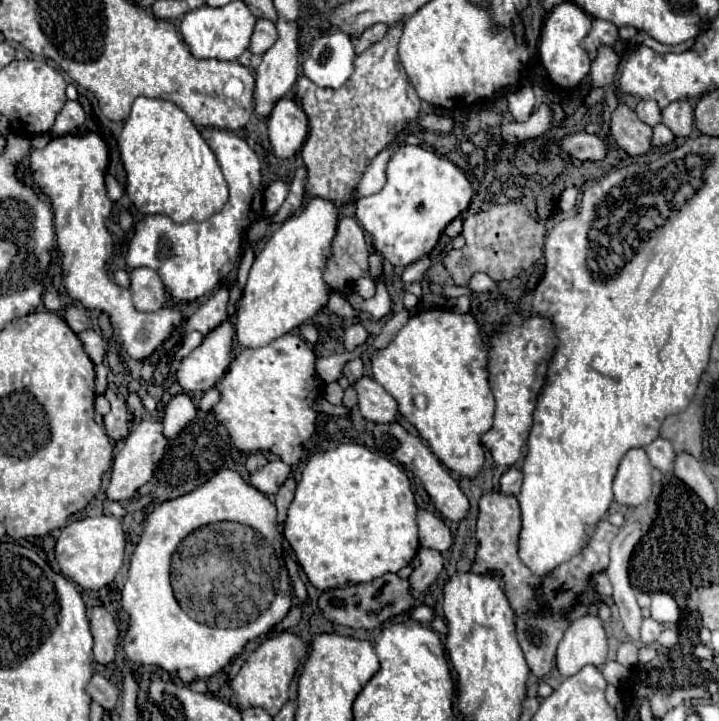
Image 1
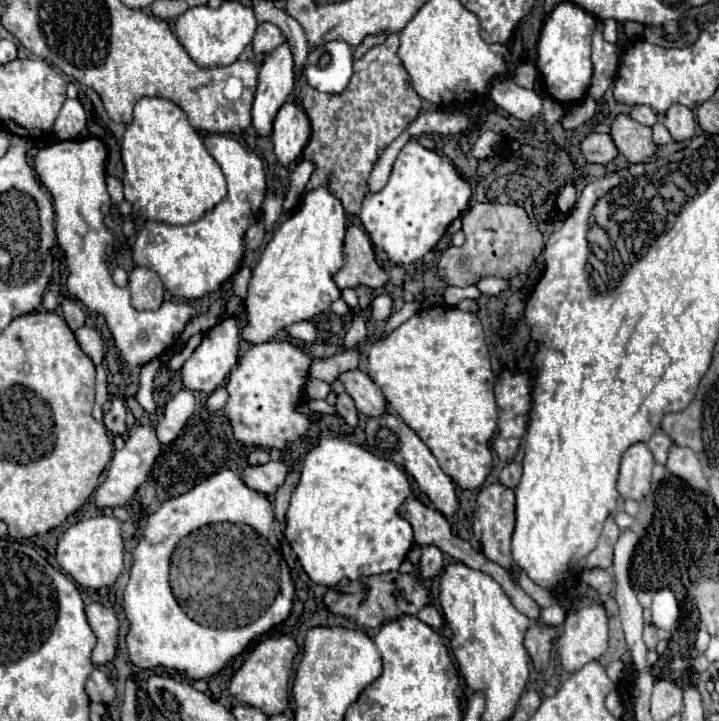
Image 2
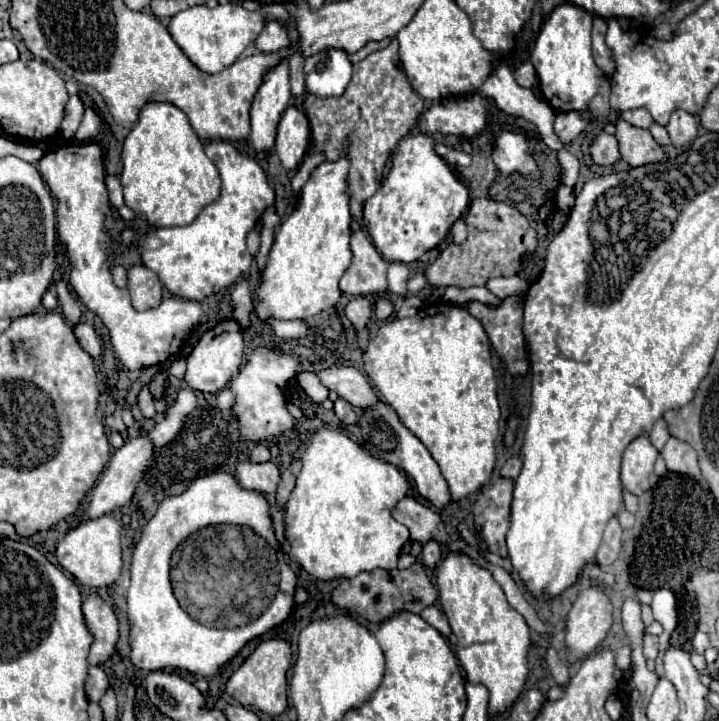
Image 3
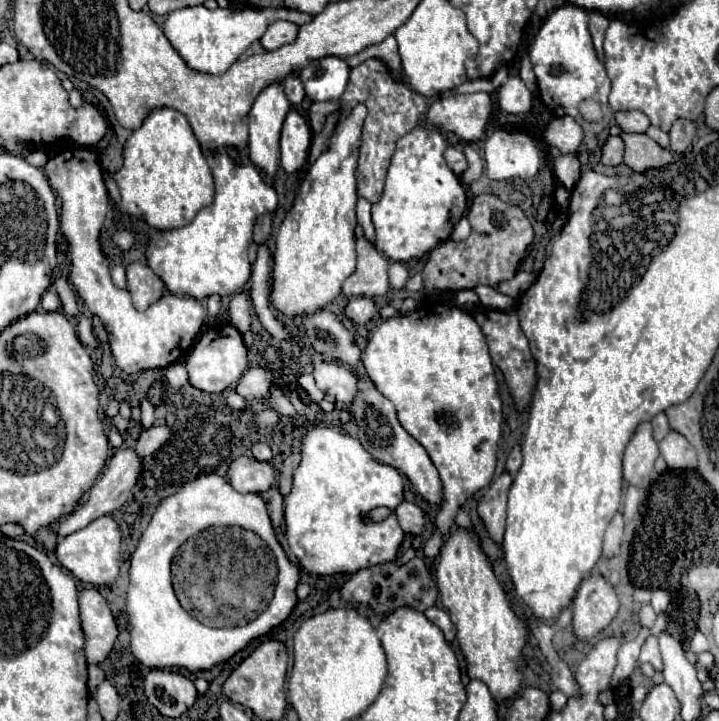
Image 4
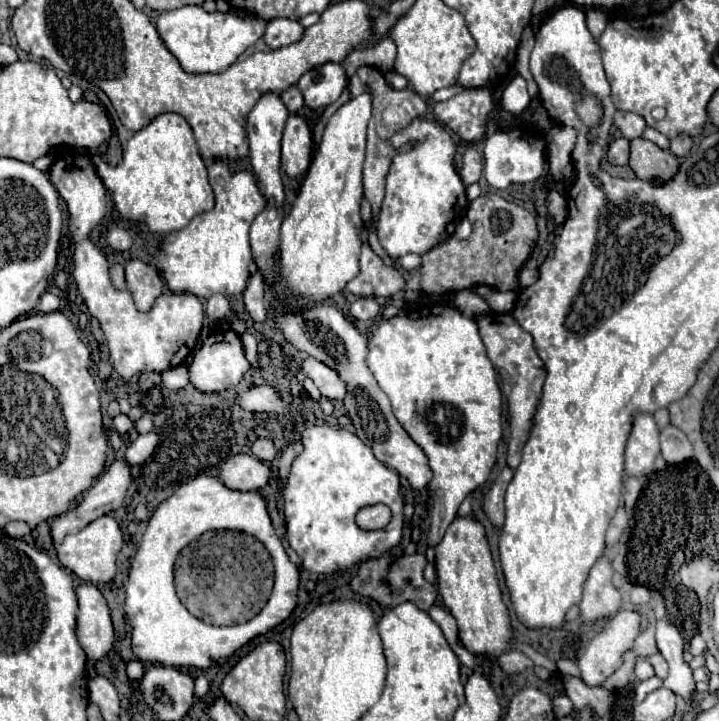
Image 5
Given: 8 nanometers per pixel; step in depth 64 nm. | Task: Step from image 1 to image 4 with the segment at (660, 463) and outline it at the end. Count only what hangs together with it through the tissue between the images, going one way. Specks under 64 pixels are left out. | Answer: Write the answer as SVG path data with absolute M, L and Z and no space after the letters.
M660 412L656 418L652 418L652 430L654 430L654 440L656 442L662 442L666 438L670 428L668 428L668 420L666 420L664 412Z

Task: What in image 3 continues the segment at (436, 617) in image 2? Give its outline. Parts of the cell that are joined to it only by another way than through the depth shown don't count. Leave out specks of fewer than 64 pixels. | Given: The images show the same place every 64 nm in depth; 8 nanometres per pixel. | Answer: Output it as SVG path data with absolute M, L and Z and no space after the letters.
M435 606L426 607L420 615L427 623L436 628L445 637L451 634L452 631L446 615Z

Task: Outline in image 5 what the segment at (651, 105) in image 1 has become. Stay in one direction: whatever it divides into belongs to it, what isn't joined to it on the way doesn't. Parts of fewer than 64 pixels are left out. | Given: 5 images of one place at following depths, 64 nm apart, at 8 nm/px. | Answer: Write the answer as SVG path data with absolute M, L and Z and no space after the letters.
M616 110L614 124L622 132L622 136L628 138L628 140L642 136L642 132L646 130L646 120L640 114L624 112L624 110Z

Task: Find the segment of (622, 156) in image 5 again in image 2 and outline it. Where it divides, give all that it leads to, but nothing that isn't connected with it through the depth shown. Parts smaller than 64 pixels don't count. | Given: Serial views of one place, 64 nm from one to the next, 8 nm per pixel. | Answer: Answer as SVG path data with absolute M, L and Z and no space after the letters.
M588 134L580 142L580 152L586 158L586 162L596 164L608 164L618 154L610 134Z

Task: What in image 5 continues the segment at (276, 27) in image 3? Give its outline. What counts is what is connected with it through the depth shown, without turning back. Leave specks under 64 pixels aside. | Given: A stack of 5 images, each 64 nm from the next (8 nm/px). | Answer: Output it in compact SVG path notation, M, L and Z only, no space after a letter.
M274 18L268 22L264 42L270 48L282 48L282 46L288 46L288 44L294 44L296 40L300 40L302 32L304 32L304 26L300 26L298 20Z

